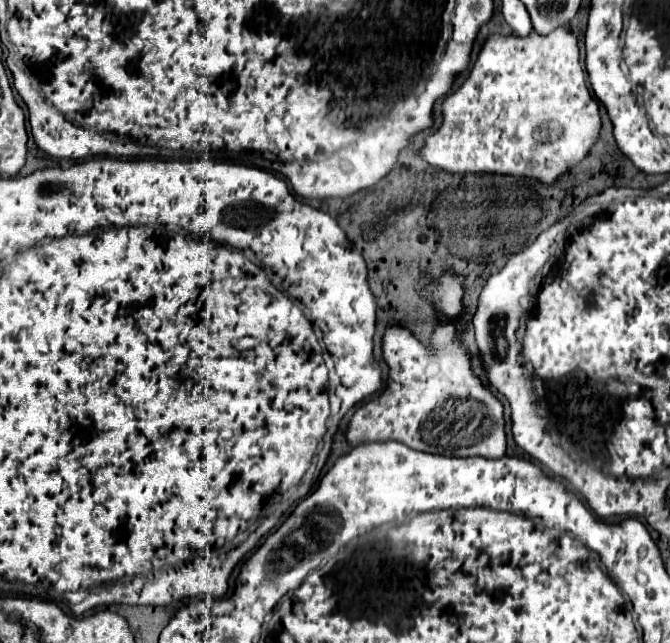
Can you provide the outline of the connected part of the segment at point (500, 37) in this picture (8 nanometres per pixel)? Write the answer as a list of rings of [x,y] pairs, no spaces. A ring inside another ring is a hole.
[[[560,25],[548,35],[538,35],[536,29],[532,29],[526,37],[520,37],[514,31],[508,35],[490,33],[462,87],[444,97],[441,104],[442,125],[424,139],[424,147],[418,151],[418,157],[422,157],[422,161],[428,165],[452,175],[502,173],[552,185],[568,171],[578,167],[590,155],[600,137],[602,121],[598,102],[590,95],[584,81],[578,39],[568,25]],[[488,81],[494,81],[492,95],[490,85],[484,85]]]

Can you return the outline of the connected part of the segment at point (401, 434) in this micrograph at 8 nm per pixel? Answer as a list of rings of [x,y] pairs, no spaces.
[[[440,323],[430,345],[422,345],[408,329],[392,327],[384,335],[384,359],[390,367],[388,385],[382,395],[364,403],[350,419],[350,429],[346,433],[348,441],[356,447],[370,441],[400,441],[416,451],[456,455],[456,457],[488,457],[498,459],[506,453],[506,433],[504,433],[504,407],[502,403],[480,383],[480,379],[470,371],[466,347],[456,341],[456,331],[448,323]]]

